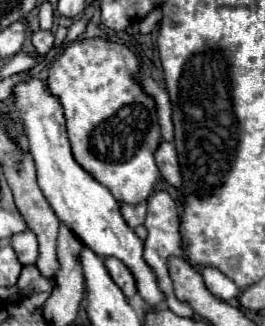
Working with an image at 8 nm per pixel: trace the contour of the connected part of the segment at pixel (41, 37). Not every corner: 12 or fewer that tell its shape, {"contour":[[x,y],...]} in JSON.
{"contour":[[39,29],[33,35],[37,53],[47,53],[53,45],[53,31]]}

